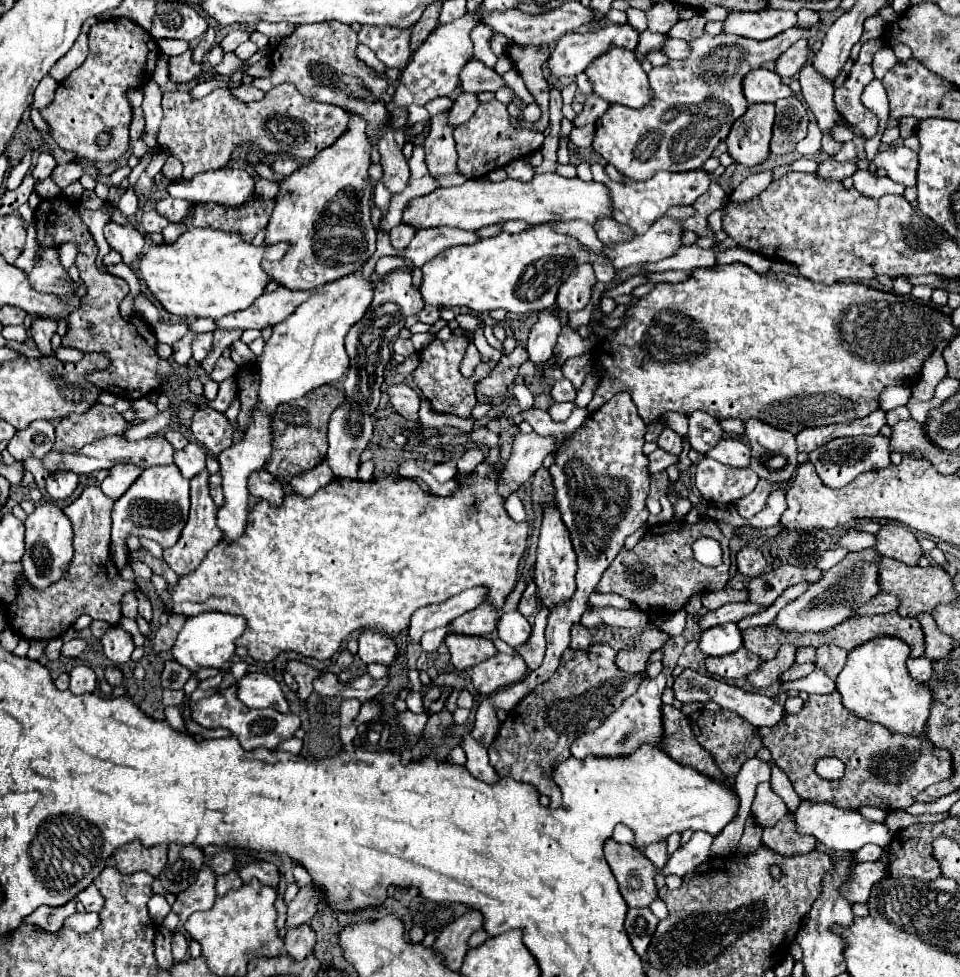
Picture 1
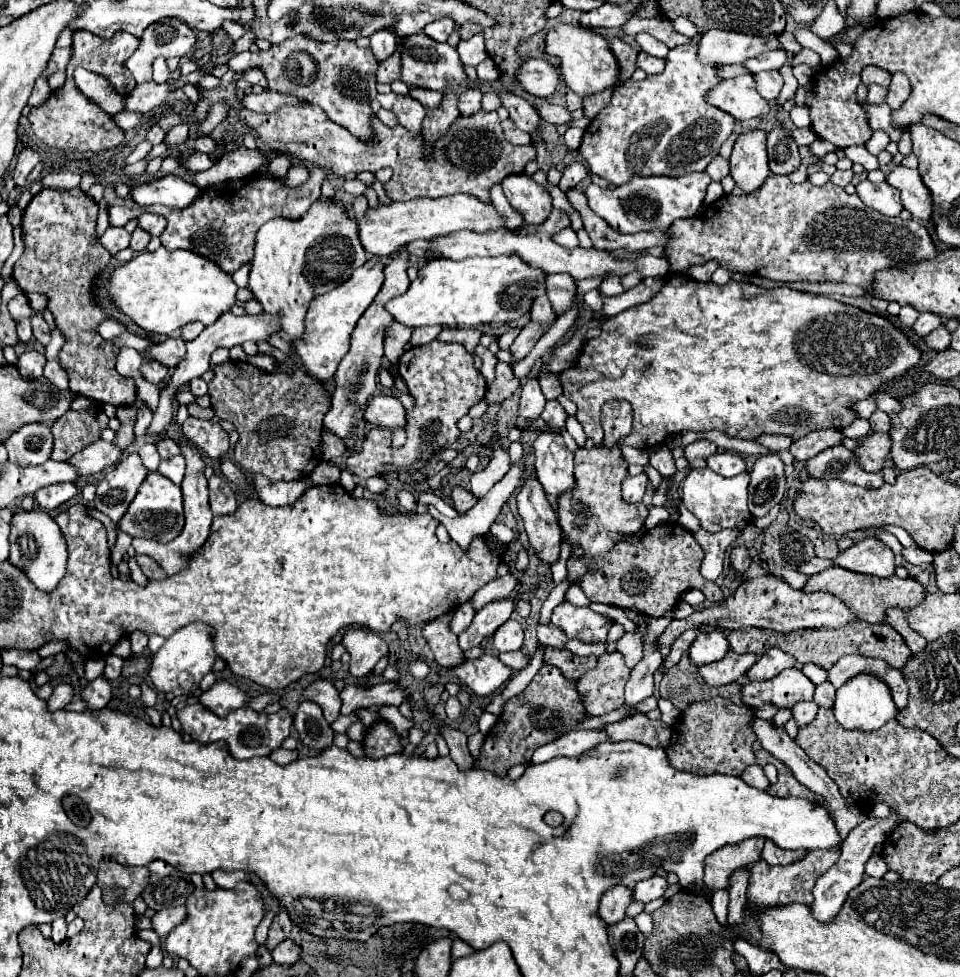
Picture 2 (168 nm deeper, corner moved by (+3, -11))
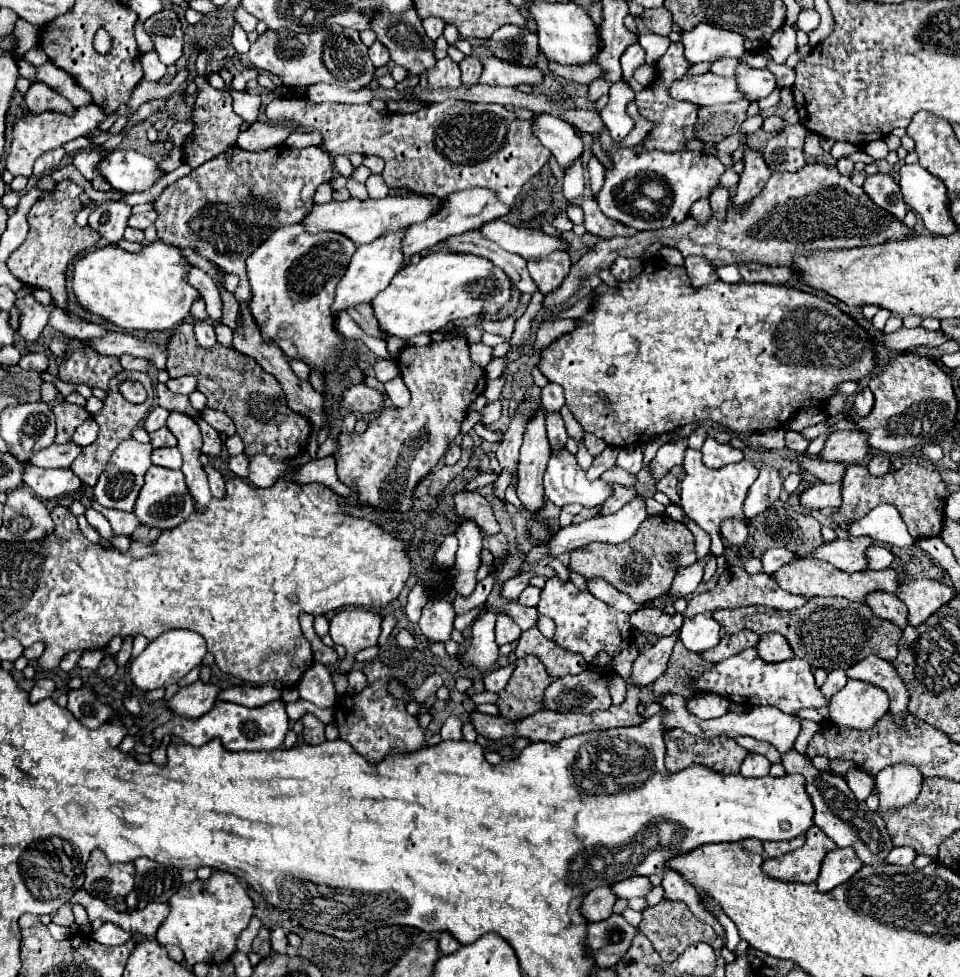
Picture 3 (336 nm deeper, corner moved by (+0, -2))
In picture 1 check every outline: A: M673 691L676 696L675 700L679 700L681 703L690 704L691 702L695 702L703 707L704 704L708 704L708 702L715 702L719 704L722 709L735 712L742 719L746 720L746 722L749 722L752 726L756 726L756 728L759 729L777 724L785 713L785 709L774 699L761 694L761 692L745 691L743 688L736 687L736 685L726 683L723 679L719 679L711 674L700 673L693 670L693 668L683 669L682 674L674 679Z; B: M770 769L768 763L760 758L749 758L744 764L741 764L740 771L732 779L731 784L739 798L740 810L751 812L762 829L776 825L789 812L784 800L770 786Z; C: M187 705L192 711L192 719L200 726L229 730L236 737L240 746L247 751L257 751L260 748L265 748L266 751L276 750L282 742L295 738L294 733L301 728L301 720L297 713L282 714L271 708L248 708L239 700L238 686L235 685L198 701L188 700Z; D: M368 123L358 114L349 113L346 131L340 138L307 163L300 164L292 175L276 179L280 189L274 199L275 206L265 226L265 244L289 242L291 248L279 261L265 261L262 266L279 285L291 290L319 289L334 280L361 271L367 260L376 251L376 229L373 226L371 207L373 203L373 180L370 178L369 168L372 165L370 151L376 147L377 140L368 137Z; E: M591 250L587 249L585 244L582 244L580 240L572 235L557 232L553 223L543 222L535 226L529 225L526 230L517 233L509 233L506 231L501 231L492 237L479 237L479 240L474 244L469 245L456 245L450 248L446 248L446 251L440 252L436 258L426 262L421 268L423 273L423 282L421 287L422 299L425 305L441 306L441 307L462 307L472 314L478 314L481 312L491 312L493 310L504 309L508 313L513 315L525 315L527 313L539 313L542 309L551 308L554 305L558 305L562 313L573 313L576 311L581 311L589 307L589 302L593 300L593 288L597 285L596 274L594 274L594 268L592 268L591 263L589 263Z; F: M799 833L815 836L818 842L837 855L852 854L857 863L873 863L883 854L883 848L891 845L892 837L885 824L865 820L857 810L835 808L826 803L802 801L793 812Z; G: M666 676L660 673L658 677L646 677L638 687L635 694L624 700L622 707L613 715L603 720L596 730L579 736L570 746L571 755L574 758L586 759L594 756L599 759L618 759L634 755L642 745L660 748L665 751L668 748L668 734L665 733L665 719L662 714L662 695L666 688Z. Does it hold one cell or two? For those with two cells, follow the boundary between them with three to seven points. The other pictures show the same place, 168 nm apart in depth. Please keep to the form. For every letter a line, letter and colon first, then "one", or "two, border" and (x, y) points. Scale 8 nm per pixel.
A: one
B: two, border (769, 781), (762, 781), (755, 788), (755, 795), (750, 806), (751, 811)
C: one
D: one
E: two, border (588, 263), (582, 263), (578, 266), (557, 289), (555, 299), (557, 304)
F: two, border (883, 847), (875, 844), (865, 844), (852, 854)
G: one

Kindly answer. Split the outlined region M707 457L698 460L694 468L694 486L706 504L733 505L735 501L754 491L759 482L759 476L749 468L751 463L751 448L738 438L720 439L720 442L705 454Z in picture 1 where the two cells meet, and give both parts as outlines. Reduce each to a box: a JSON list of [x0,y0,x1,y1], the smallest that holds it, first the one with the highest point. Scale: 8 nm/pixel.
[[705,438,751,468],[694,457,759,505]]

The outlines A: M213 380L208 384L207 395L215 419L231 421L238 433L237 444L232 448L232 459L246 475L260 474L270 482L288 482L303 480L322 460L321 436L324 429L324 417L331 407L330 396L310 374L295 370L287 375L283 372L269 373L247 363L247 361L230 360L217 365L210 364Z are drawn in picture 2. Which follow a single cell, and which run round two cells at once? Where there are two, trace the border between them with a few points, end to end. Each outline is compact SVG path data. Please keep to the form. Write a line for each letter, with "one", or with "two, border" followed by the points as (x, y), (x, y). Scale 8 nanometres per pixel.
A: one

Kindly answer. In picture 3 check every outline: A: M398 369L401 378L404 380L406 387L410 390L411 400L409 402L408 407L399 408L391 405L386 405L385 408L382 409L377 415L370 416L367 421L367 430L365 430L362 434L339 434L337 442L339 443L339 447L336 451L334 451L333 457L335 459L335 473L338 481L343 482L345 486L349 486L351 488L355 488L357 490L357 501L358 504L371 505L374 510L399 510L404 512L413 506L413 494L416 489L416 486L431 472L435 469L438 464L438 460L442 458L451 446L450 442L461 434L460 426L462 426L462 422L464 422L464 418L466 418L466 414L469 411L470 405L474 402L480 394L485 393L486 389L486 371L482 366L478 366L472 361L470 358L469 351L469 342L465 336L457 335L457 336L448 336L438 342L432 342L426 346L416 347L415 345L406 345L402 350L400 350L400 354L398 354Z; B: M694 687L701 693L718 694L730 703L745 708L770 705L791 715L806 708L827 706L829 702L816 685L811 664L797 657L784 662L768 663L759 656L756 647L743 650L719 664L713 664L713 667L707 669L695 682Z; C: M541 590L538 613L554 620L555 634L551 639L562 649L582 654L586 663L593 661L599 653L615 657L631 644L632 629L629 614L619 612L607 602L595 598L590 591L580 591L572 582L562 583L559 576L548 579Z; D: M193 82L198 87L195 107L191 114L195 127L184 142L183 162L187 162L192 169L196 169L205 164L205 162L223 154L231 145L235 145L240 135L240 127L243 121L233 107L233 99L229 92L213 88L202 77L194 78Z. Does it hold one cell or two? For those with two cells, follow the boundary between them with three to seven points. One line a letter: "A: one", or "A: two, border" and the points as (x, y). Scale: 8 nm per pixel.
A: one
B: one
C: one
D: one

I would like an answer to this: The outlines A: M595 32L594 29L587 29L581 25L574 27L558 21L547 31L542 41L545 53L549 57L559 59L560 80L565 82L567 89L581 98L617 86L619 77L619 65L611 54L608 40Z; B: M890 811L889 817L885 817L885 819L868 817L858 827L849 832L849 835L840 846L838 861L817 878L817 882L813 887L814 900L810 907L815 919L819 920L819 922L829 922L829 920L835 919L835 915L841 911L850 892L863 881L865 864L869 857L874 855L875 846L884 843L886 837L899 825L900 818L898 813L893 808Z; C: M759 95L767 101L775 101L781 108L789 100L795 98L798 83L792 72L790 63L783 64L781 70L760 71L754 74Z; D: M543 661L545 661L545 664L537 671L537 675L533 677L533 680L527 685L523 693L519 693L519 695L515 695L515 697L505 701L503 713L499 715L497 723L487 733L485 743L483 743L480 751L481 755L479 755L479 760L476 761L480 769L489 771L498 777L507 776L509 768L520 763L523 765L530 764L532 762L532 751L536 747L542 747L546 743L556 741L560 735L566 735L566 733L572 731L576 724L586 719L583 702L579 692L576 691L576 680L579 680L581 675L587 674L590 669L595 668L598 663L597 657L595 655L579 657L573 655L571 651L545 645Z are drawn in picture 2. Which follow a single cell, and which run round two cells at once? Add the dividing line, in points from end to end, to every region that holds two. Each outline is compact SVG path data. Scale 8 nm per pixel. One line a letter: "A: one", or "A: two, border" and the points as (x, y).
A: one
B: one
C: two, border (779, 70), (778, 72), (783, 84), (774, 100)
D: two, border (545, 663), (554, 666), (565, 678), (575, 680)

